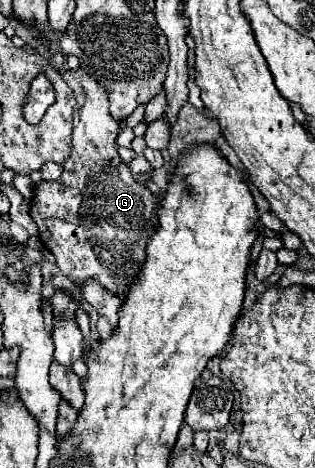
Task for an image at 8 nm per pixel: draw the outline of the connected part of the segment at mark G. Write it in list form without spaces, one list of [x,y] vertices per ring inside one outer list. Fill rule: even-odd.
[[[81,67],[75,71],[63,71],[63,79],[73,89],[77,101],[73,111],[73,149],[63,163],[61,177],[57,181],[41,181],[35,187],[29,215],[39,227],[39,239],[55,255],[57,267],[73,283],[97,279],[107,291],[123,297],[145,261],[147,239],[155,233],[155,199],[147,187],[133,179],[127,163],[117,155],[115,141],[119,135],[119,123],[109,115],[107,91],[103,91],[103,87]]]

